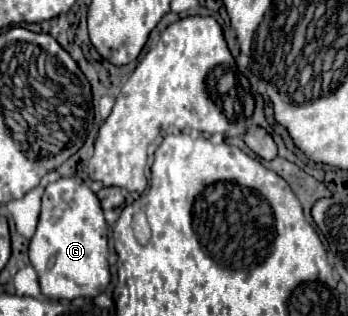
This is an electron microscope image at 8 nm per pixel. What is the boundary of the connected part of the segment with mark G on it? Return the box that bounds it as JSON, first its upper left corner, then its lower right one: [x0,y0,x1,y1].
[29,177,109,299]

